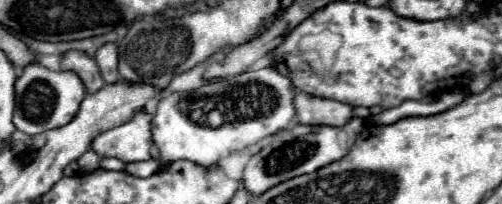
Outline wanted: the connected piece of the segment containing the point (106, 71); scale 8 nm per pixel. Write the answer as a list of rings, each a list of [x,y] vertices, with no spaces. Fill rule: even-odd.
[[[103,44],[97,54],[95,60],[99,64],[101,76],[107,84],[113,84],[115,80],[119,80],[119,70],[117,70],[117,46],[115,44]]]

